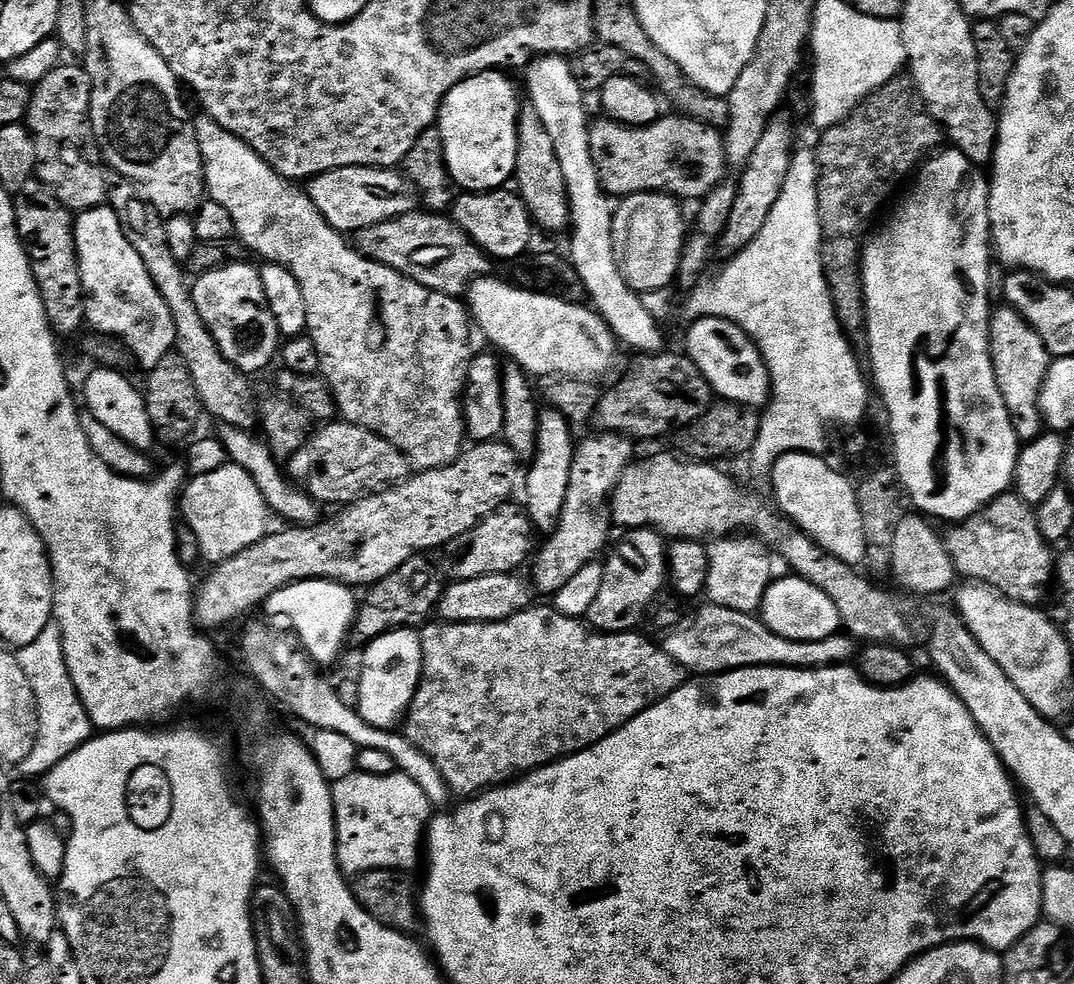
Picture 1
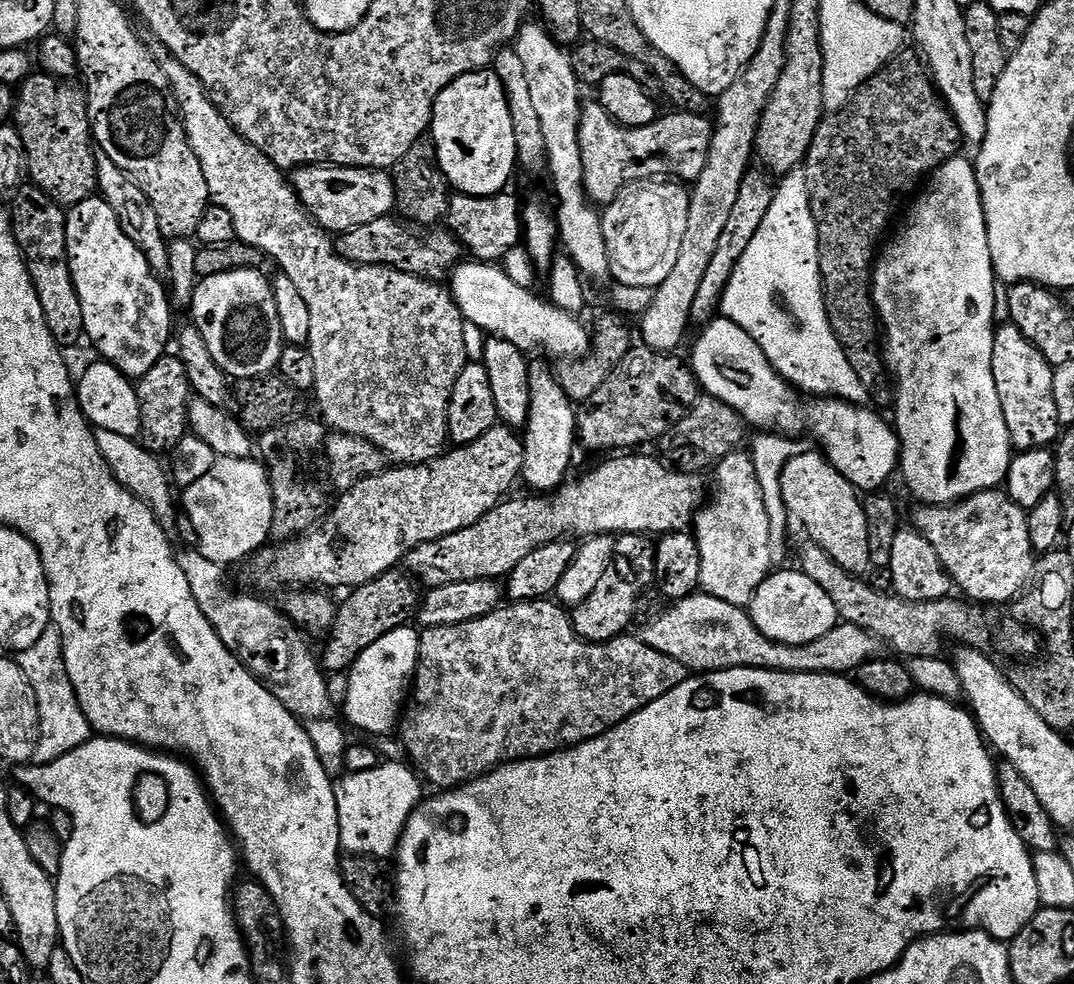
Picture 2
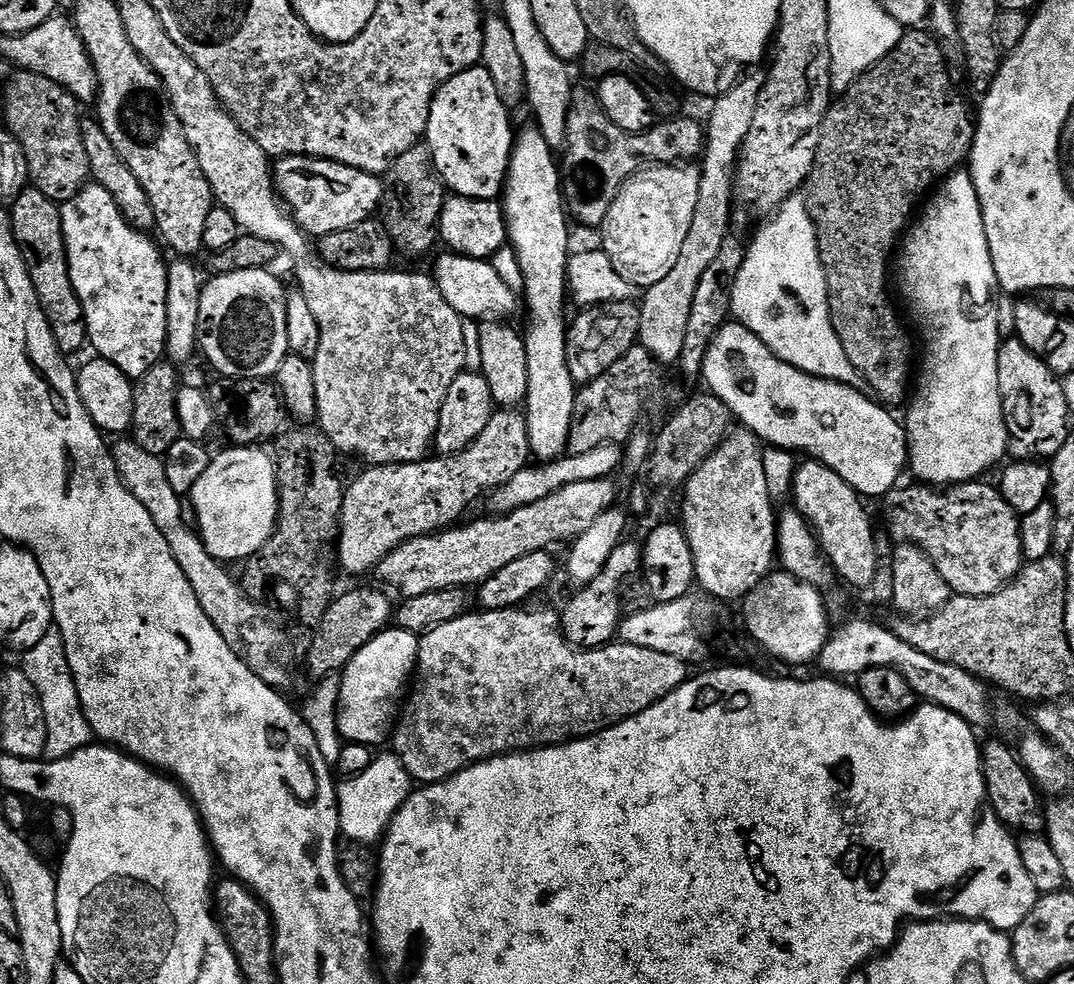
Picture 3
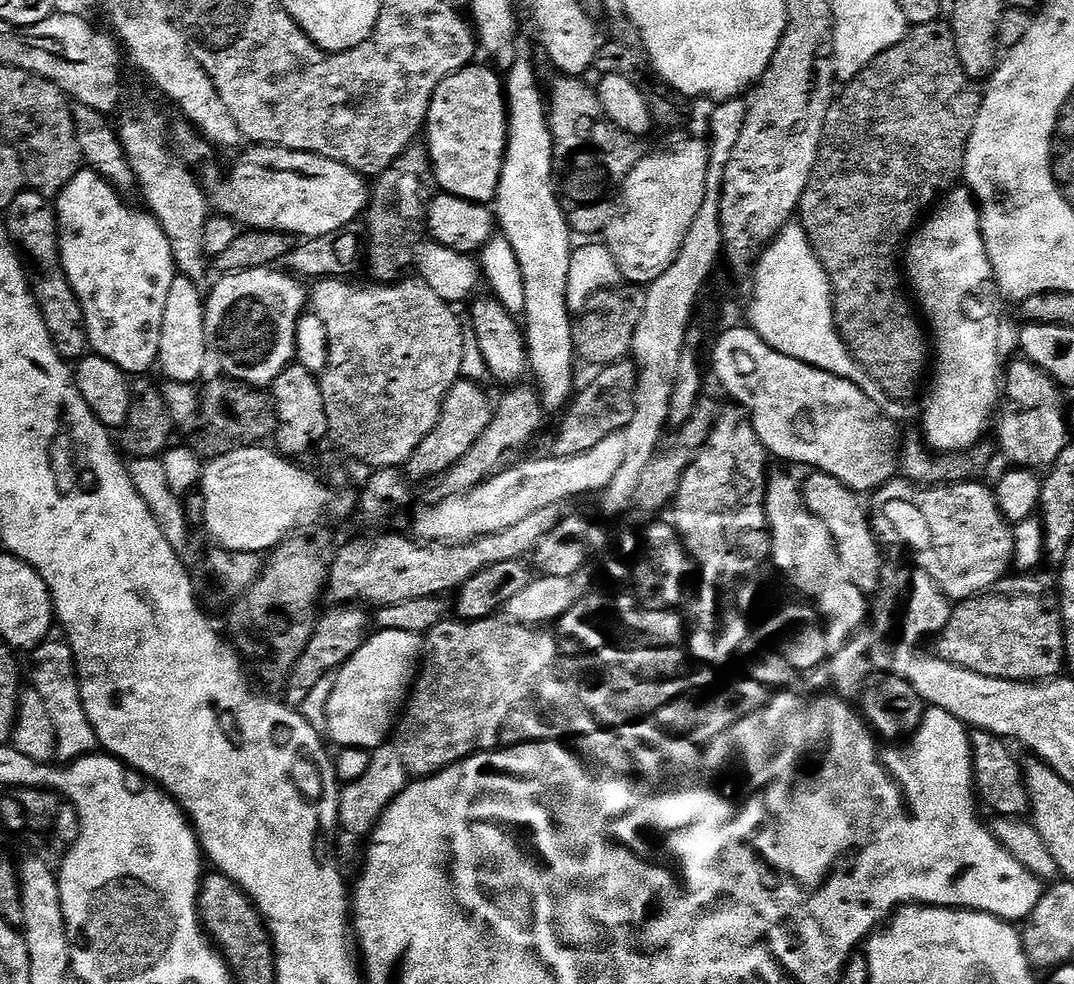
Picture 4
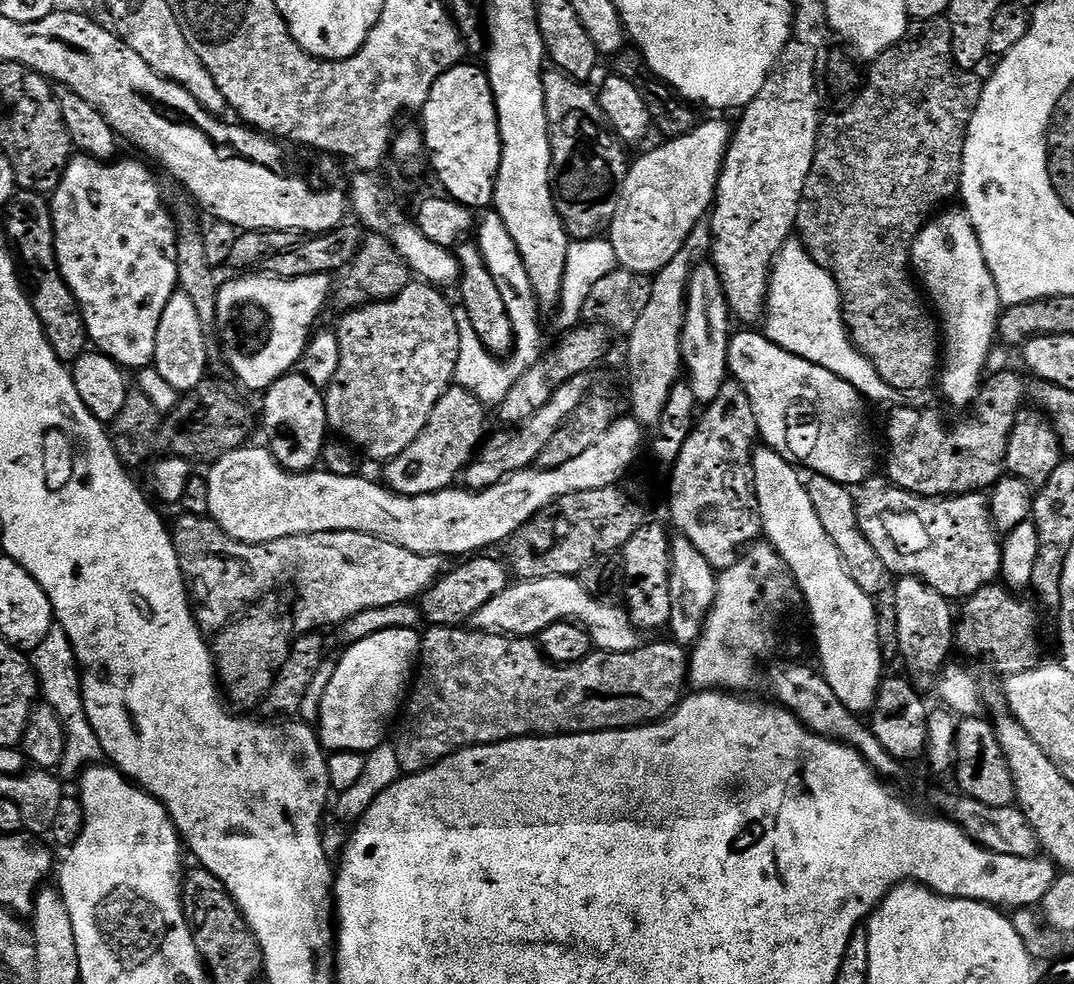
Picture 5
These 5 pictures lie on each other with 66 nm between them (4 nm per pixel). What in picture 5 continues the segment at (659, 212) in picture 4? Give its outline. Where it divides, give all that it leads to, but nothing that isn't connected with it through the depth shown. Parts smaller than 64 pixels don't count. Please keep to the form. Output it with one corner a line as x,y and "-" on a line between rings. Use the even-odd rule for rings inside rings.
708,120
697,123
685,136
665,139
664,144
649,150
645,156
631,161
628,173
620,187
620,197
612,223
606,229
606,238
614,246
614,254
619,267
639,276
648,276
662,271
682,250
684,239
694,230
696,224
705,219
716,198
716,187
720,181
720,171
724,168
724,156
728,153
734,132
724,120

